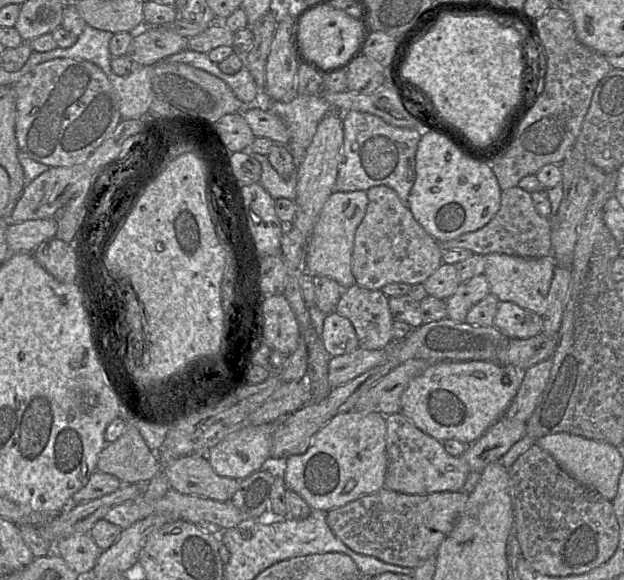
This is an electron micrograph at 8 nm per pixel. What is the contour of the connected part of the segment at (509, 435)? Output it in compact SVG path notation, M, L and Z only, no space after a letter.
M401 411L386 416L388 467L385 488L406 494L457 492L463 490L471 472L482 472L486 466L498 461L514 444L527 436L527 422L511 421L503 416L478 440L466 446L458 456L450 455L443 443L422 432Z

